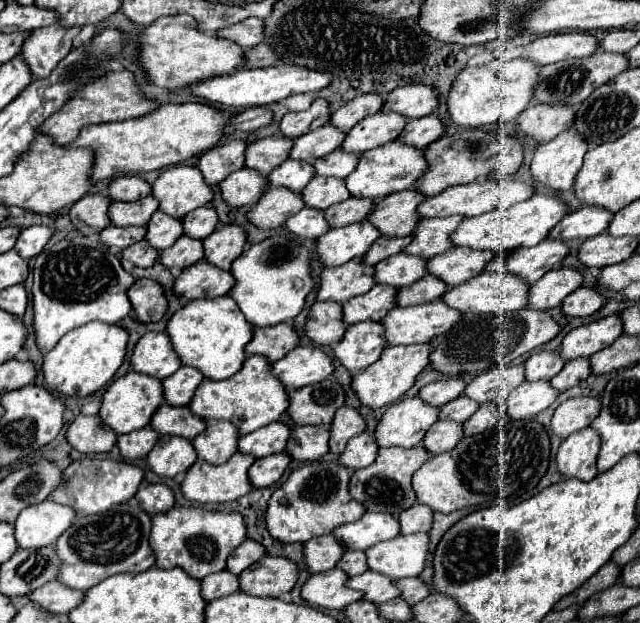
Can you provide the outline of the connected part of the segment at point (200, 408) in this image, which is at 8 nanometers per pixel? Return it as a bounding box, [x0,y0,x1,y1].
[188,356,288,434]

